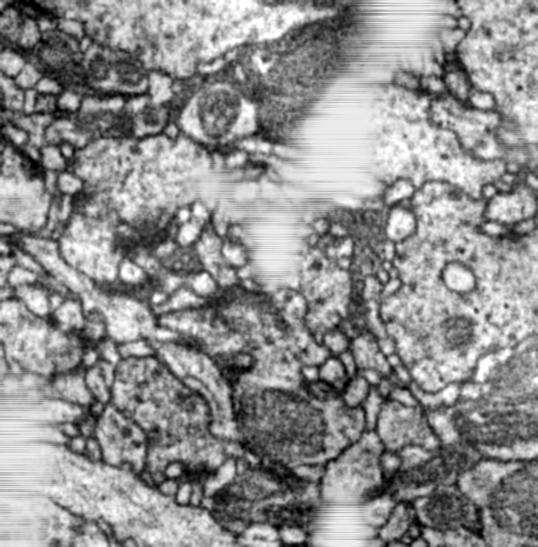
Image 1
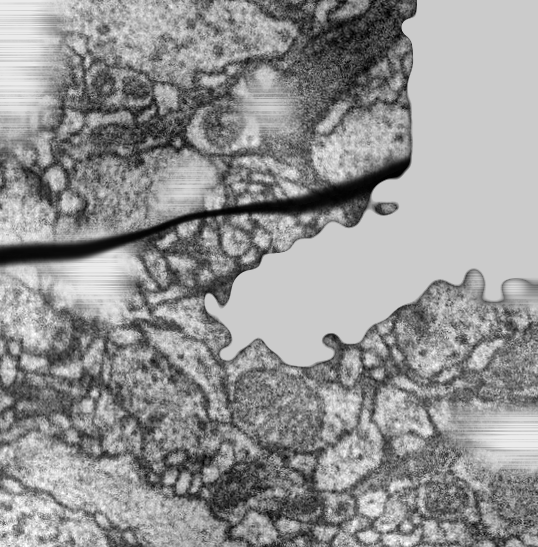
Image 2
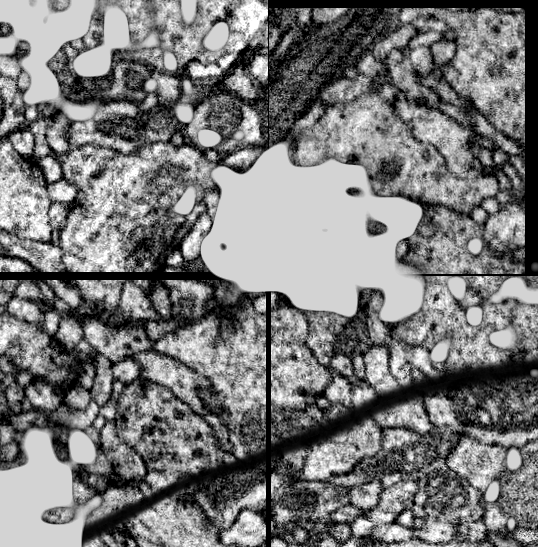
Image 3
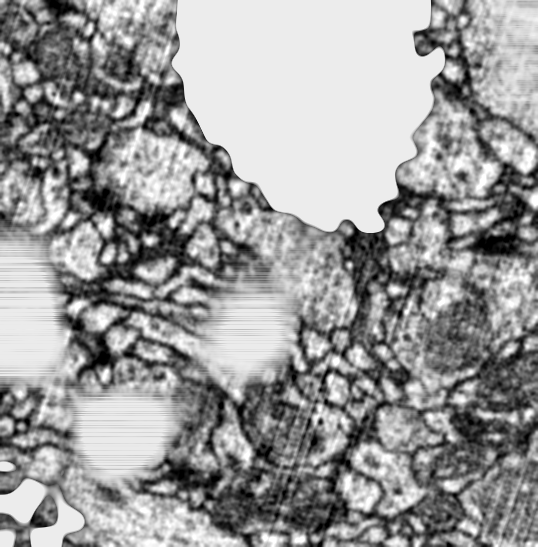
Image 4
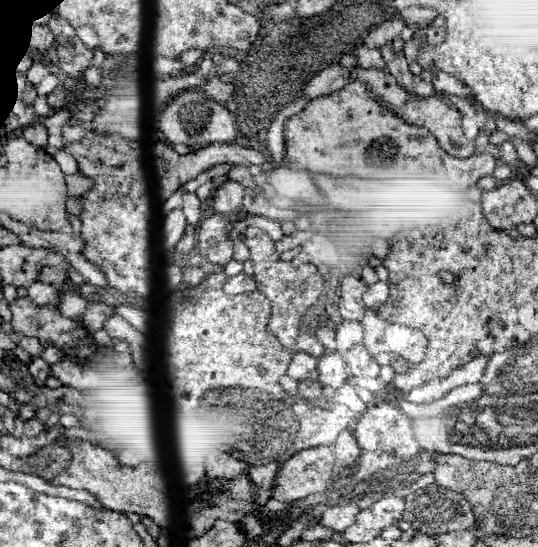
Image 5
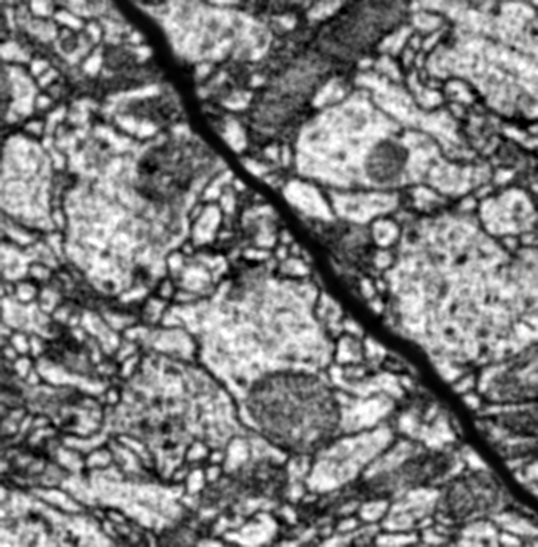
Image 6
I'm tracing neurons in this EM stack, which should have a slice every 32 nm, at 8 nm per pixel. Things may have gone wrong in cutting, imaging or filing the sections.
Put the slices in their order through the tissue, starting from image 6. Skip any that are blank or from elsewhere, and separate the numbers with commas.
6, 5, 3, 2, 1, 4

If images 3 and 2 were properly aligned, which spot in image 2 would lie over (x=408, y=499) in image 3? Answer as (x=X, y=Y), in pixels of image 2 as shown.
(x=410, y=505)

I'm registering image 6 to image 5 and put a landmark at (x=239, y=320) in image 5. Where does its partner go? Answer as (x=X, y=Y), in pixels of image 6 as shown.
(x=291, y=304)

